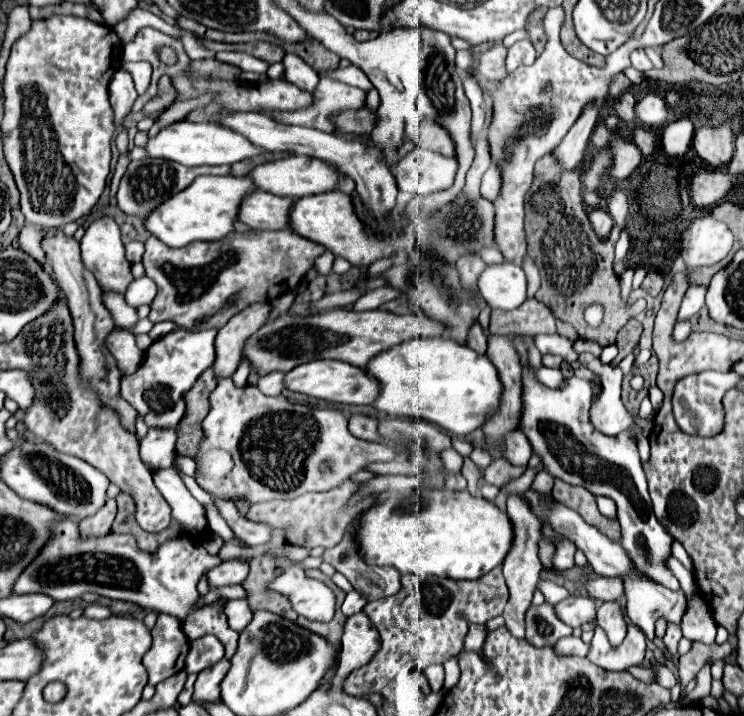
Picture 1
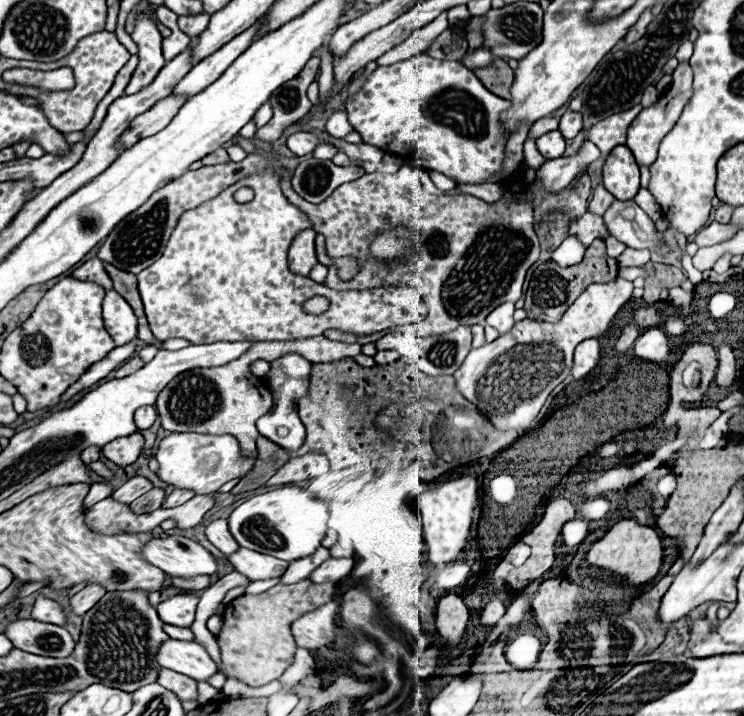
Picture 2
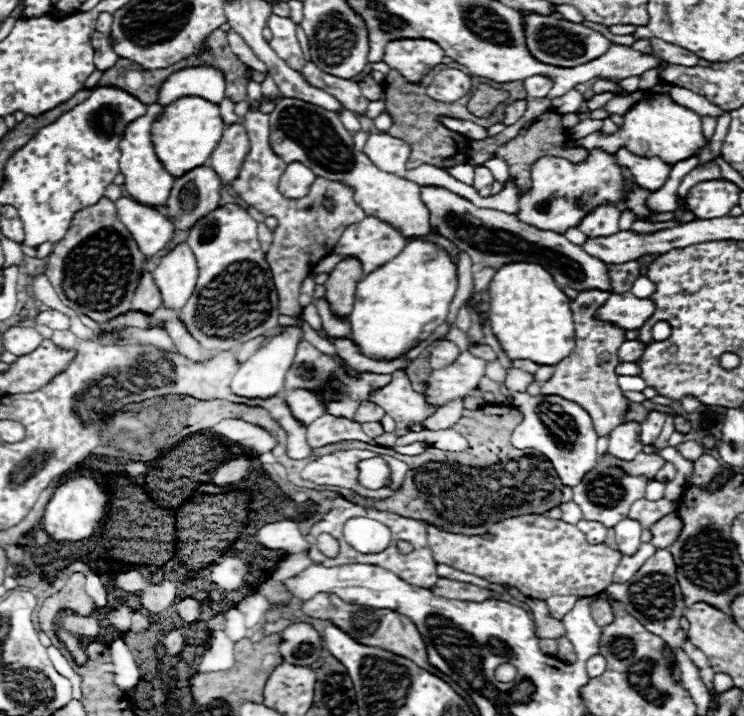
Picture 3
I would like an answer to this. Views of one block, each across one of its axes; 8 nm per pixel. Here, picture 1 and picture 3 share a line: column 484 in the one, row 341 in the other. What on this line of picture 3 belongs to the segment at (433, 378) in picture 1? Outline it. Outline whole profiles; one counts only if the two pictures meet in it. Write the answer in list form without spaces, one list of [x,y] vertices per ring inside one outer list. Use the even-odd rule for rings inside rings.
[[[410,238],[394,260],[358,282],[356,302],[350,314],[354,342],[368,358],[394,360],[446,322],[456,288],[458,270],[446,248],[426,238]]]

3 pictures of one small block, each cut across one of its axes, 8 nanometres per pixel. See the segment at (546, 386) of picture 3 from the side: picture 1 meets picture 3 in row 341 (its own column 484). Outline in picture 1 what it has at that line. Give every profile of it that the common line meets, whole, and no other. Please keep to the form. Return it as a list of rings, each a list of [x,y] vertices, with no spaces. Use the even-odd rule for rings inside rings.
[[[494,568],[490,574],[478,578],[478,580],[452,580],[452,578],[436,578],[430,576],[422,582],[414,582],[408,576],[402,576],[402,588],[398,594],[386,598],[386,600],[376,600],[368,602],[364,612],[370,616],[372,624],[378,628],[380,638],[382,638],[382,648],[374,656],[370,664],[364,668],[356,670],[344,680],[344,690],[350,696],[364,696],[370,692],[380,692],[398,672],[400,668],[405,671],[420,670],[423,671],[426,666],[432,664],[444,664],[446,660],[458,656],[464,648],[464,638],[468,634],[470,624],[486,624],[490,618],[500,616],[504,612],[508,600],[506,592],[506,582],[502,576],[500,568]]]

